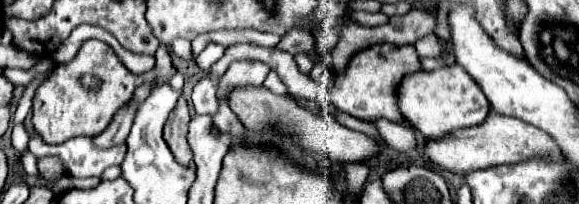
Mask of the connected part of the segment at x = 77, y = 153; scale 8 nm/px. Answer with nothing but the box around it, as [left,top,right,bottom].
[29,136,125,178]

